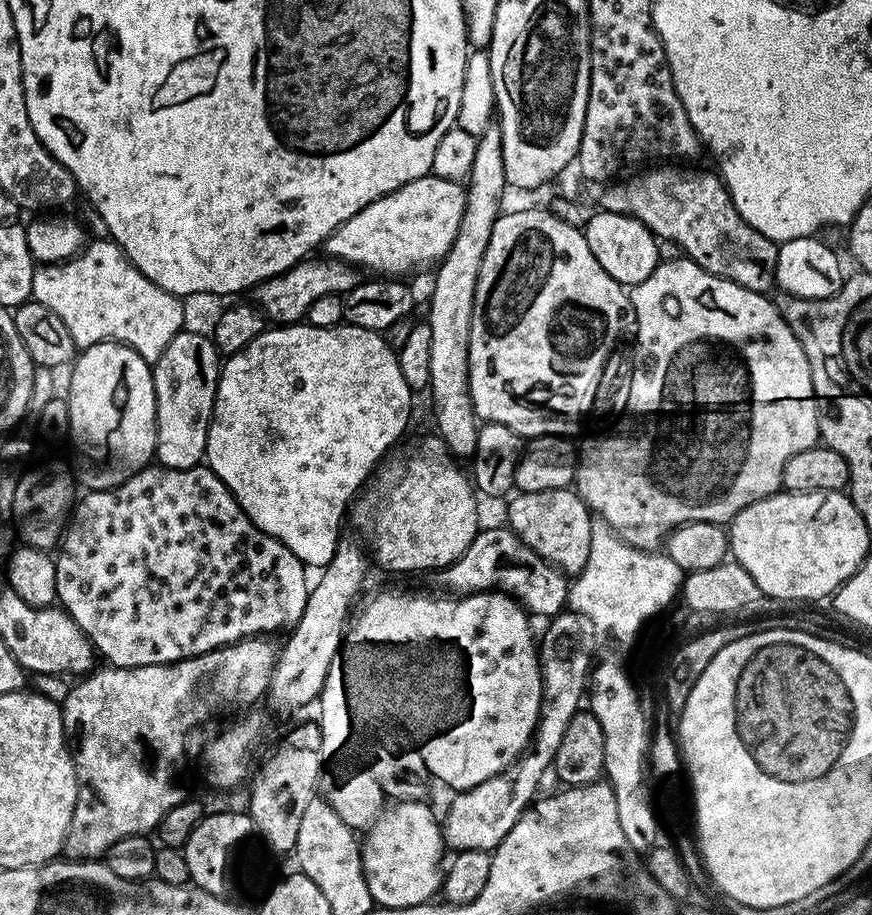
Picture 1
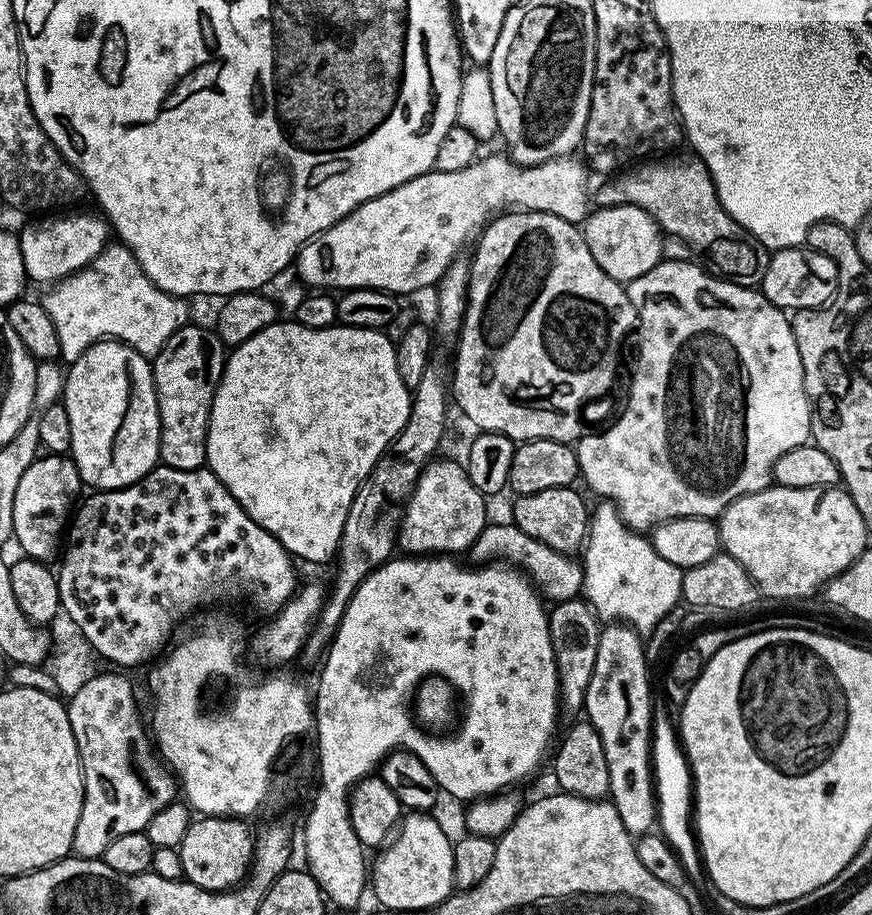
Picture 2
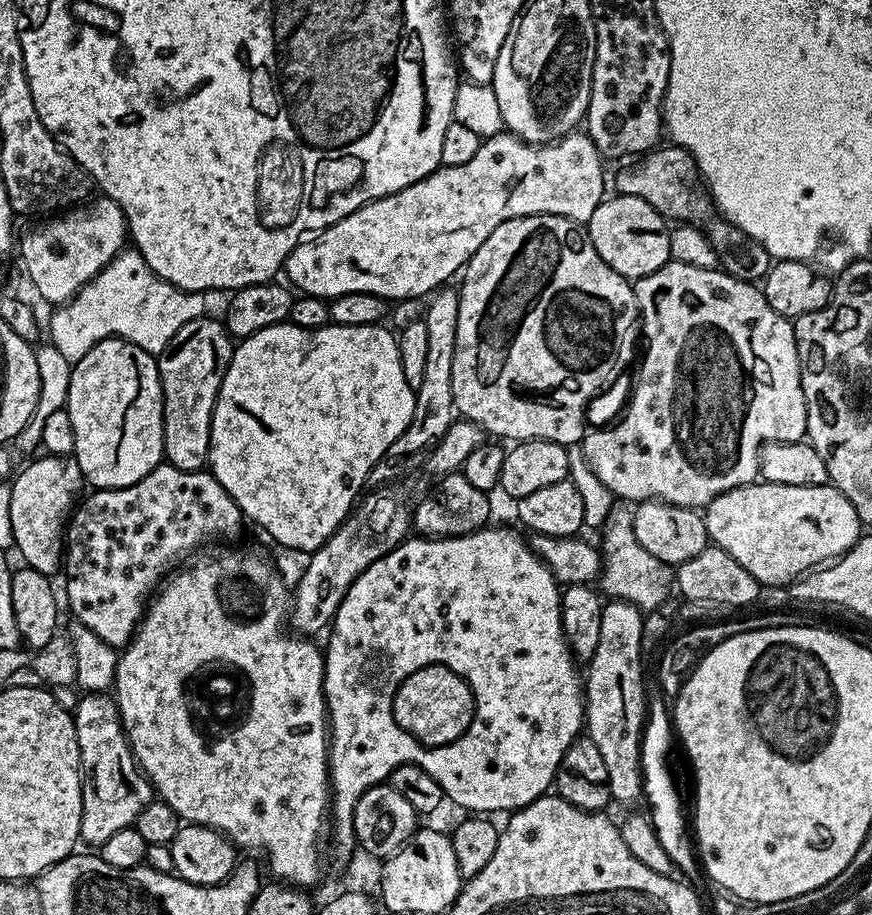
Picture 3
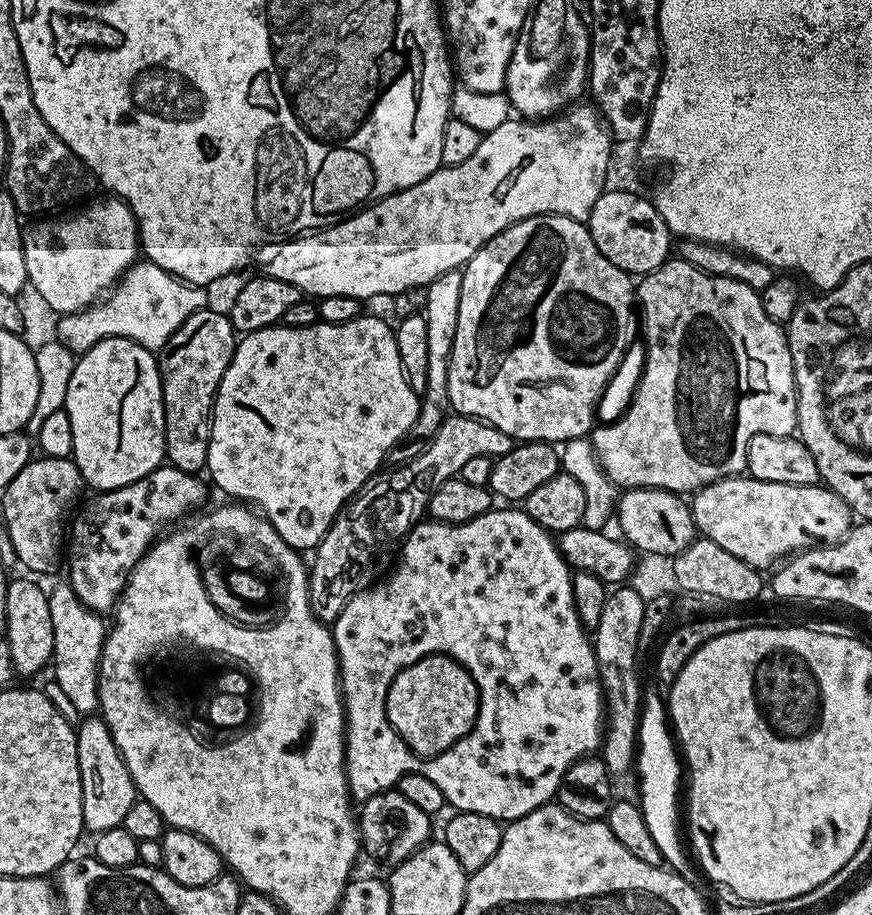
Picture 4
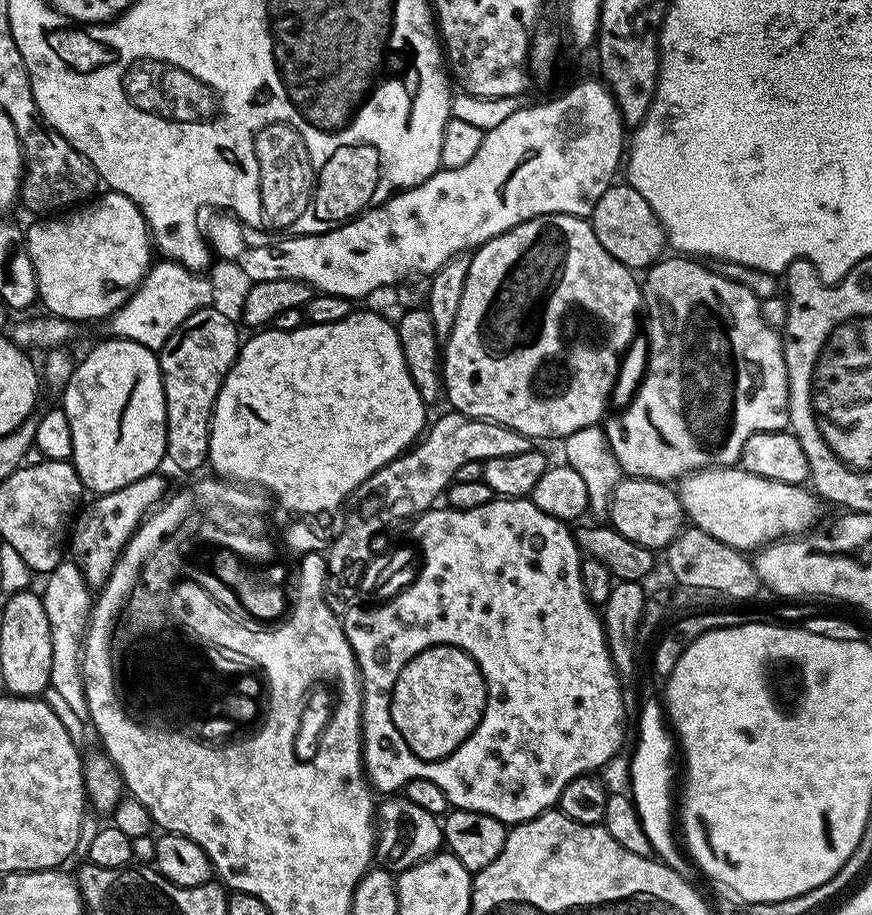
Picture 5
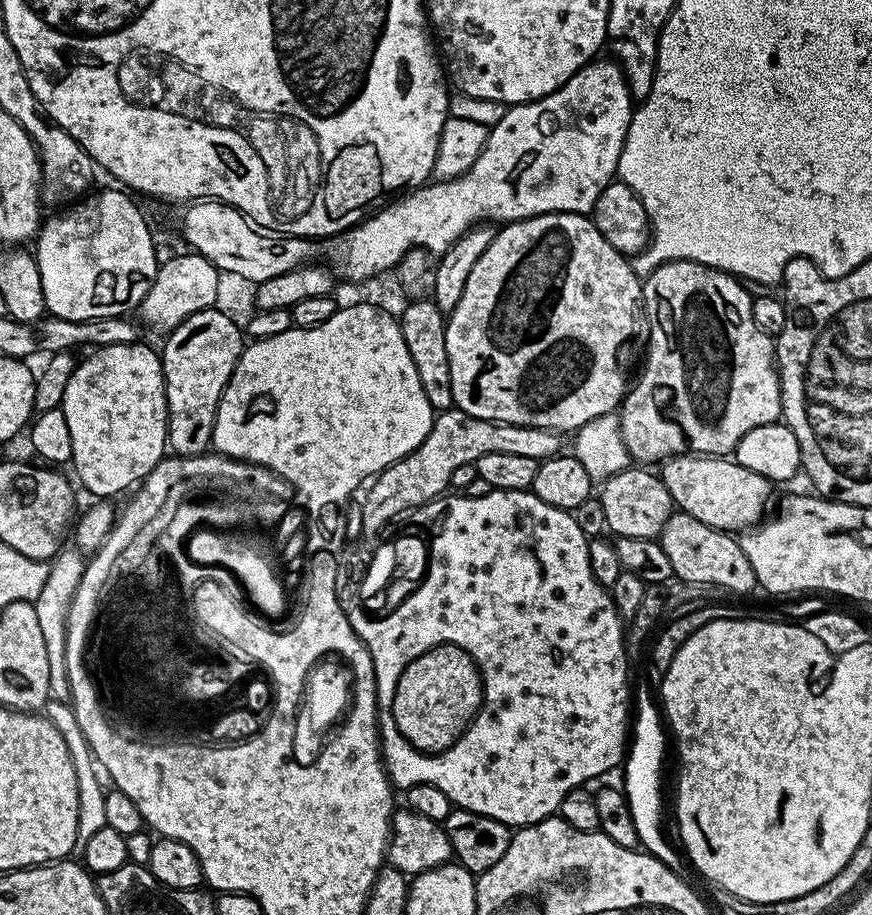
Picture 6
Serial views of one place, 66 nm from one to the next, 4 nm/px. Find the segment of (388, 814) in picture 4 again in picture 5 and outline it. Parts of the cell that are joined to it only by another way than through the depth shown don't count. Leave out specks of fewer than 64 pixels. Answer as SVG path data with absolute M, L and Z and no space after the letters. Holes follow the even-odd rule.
M392 794L381 799L376 809L376 851L374 860L379 867L393 874L399 874L414 866L427 856L435 856L444 844L444 830L441 821L434 814L414 806L402 794Z

